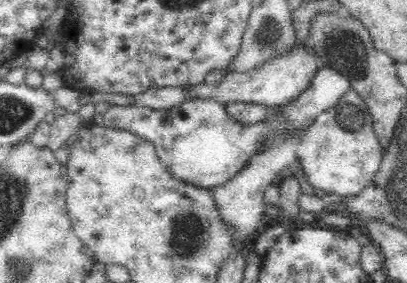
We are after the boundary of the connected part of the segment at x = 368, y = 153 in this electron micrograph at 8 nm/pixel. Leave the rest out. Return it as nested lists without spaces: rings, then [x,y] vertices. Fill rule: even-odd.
[[[353,89],[346,91],[334,107],[316,117],[304,131],[297,152],[298,166],[314,190],[345,199],[359,195],[370,186],[380,169],[383,153],[372,123],[364,108],[364,101]]]

